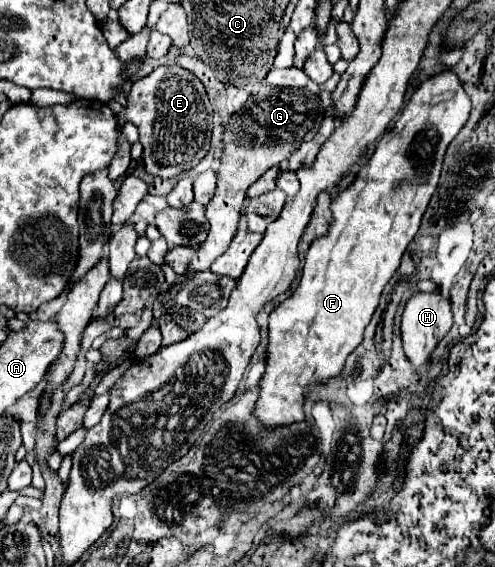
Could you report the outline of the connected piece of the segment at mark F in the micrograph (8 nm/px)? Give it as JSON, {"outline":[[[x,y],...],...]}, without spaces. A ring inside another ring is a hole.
{"outline":[[[445,70],[431,76],[415,90],[393,128],[381,136],[369,162],[355,174],[353,184],[349,184],[331,202],[333,218],[329,222],[329,230],[325,236],[311,242],[305,254],[299,286],[269,316],[267,370],[259,382],[261,396],[255,408],[255,416],[263,426],[273,428],[303,420],[303,392],[309,388],[309,384],[337,376],[343,370],[345,358],[361,344],[363,332],[371,322],[385,284],[397,272],[403,252],[419,230],[421,218],[439,182],[445,150],[465,126],[469,112],[471,100],[455,72]]]}

